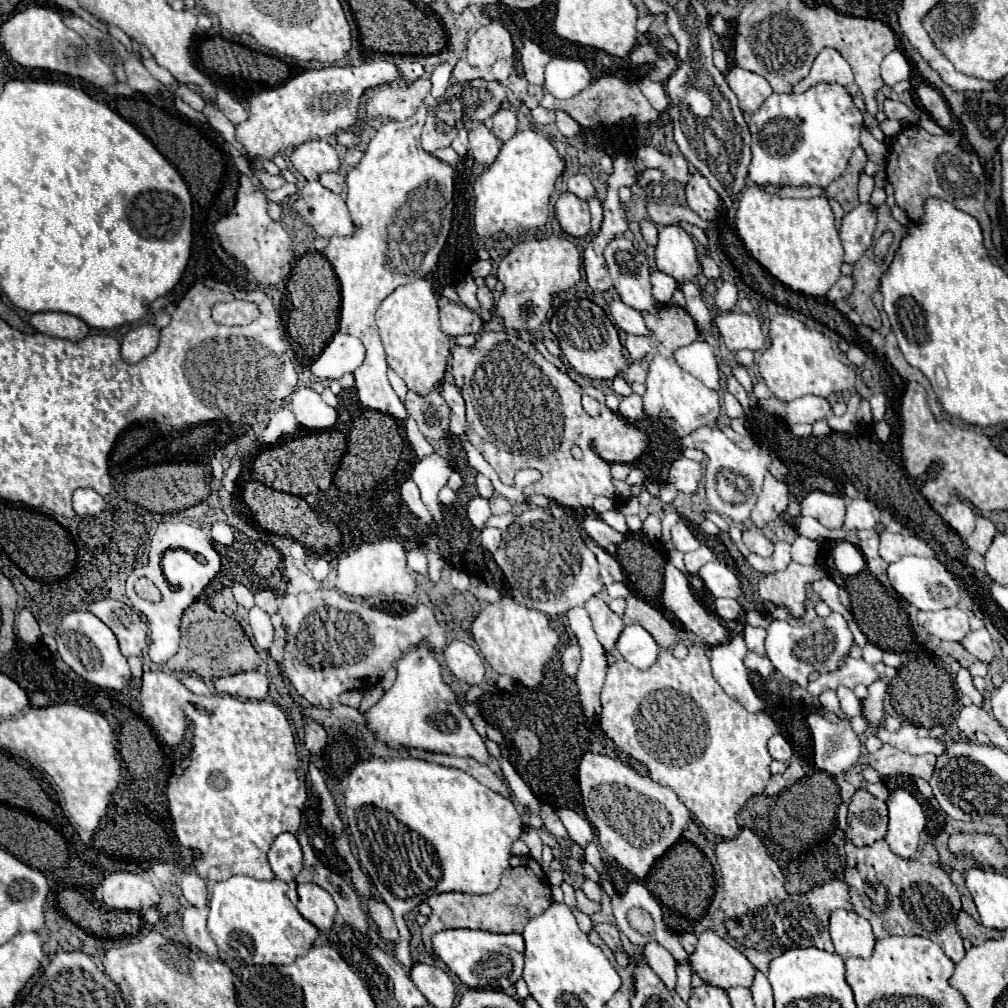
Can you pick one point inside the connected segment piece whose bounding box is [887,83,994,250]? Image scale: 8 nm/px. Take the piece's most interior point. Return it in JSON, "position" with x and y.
{"position":[920,165]}

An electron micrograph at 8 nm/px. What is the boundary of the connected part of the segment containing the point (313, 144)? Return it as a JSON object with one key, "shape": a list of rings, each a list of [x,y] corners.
{"shape":[[[313,139],[313,141],[299,145],[291,153],[291,163],[309,181],[315,181],[321,173],[339,171],[341,167],[337,151],[321,139]]]}

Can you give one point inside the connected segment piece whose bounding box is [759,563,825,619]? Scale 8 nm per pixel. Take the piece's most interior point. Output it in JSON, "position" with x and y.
{"position":[786,588]}

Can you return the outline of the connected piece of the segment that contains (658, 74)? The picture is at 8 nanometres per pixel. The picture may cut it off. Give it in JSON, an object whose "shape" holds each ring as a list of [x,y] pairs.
{"shape":[[[667,55],[667,59],[665,57],[661,57],[657,63],[655,63],[655,67],[649,71],[649,79],[653,79],[653,81],[665,81],[665,79],[669,79],[669,75],[677,69],[677,65],[679,65],[679,61],[673,57],[673,55]]]}

